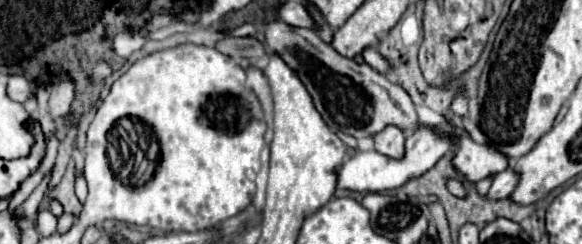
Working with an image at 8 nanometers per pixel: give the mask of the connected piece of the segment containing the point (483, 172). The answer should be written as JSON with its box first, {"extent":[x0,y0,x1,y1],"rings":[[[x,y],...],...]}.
{"extent":[452,135,508,181],"rings":[[[468,135],[458,139],[452,163],[470,181],[480,181],[480,179],[484,179],[488,175],[496,175],[508,167],[508,159],[502,153],[498,153],[490,147],[478,145]]]}

